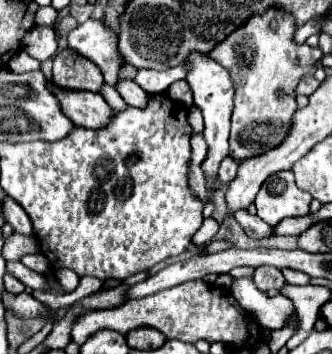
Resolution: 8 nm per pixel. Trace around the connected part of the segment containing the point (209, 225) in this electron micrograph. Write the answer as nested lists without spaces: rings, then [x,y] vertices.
[[[211,217],[205,218],[201,225],[201,228],[195,232],[193,236],[193,244],[195,246],[201,246],[201,244],[207,244],[215,234],[218,232],[218,223]]]

